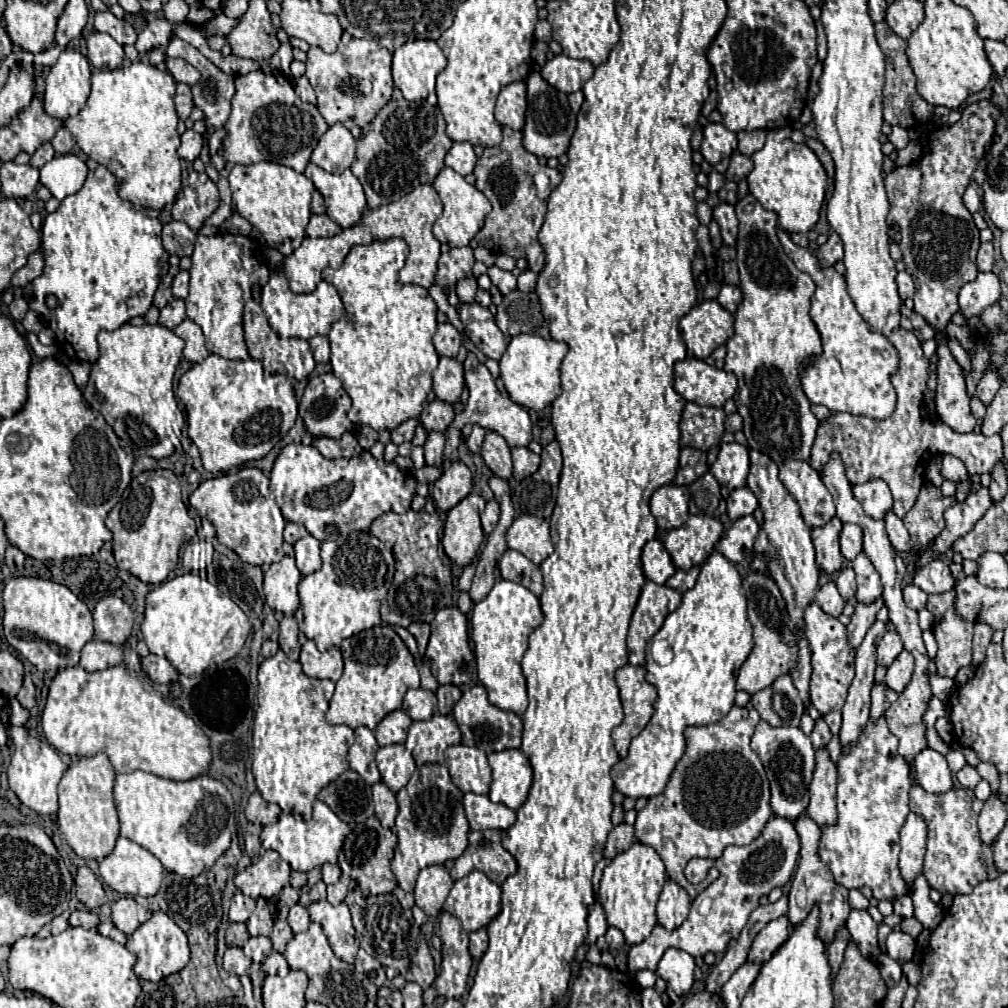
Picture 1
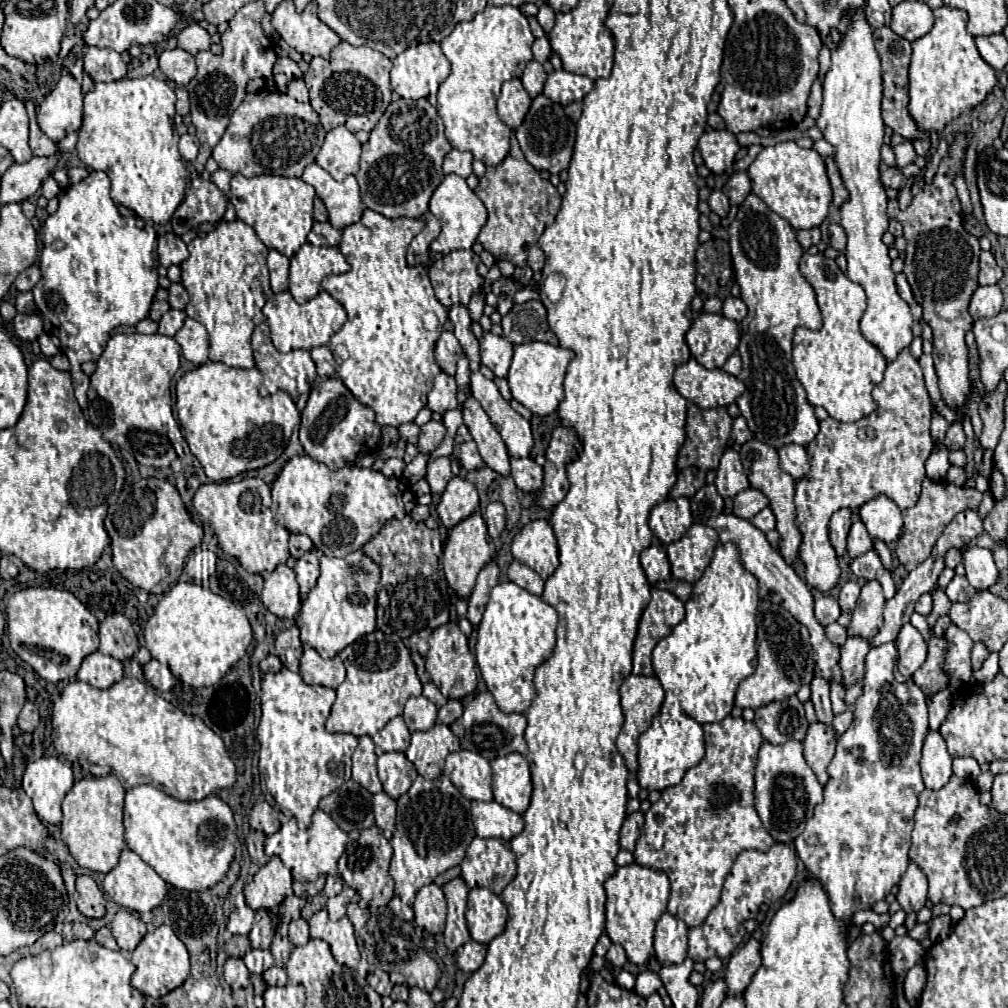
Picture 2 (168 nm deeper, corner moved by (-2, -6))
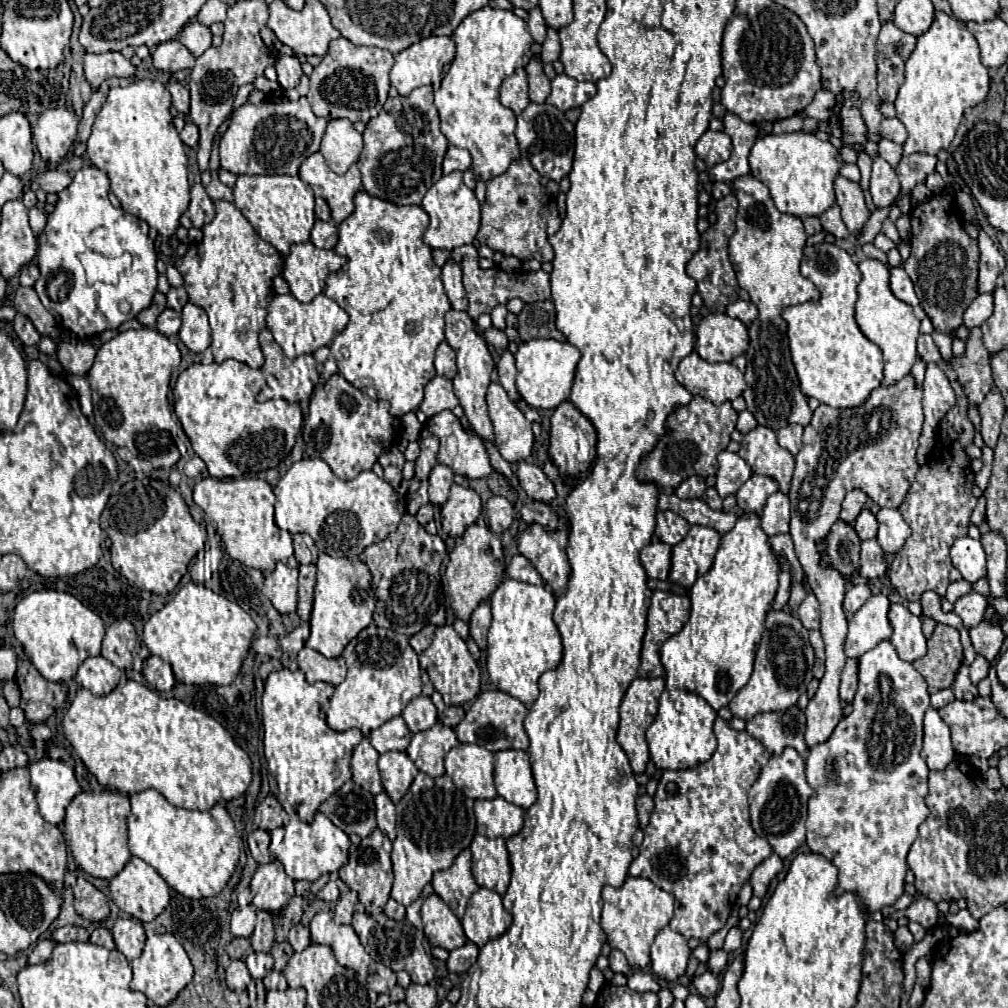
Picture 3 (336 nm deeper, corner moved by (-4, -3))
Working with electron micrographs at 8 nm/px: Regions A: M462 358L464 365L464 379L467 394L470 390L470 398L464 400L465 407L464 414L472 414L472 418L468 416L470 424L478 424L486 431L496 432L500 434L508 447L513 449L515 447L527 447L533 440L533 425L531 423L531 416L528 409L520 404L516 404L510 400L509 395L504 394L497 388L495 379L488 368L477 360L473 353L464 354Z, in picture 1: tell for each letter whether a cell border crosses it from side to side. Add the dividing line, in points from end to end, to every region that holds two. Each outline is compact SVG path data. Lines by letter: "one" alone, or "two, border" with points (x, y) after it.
A: one

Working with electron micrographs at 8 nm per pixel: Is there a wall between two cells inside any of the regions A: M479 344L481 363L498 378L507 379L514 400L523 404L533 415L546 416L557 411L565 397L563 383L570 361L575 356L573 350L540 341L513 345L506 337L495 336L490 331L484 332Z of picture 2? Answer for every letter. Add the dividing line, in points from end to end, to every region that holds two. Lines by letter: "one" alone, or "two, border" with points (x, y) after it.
A: two, border (513, 345), (512, 359), (507, 371), (507, 378)

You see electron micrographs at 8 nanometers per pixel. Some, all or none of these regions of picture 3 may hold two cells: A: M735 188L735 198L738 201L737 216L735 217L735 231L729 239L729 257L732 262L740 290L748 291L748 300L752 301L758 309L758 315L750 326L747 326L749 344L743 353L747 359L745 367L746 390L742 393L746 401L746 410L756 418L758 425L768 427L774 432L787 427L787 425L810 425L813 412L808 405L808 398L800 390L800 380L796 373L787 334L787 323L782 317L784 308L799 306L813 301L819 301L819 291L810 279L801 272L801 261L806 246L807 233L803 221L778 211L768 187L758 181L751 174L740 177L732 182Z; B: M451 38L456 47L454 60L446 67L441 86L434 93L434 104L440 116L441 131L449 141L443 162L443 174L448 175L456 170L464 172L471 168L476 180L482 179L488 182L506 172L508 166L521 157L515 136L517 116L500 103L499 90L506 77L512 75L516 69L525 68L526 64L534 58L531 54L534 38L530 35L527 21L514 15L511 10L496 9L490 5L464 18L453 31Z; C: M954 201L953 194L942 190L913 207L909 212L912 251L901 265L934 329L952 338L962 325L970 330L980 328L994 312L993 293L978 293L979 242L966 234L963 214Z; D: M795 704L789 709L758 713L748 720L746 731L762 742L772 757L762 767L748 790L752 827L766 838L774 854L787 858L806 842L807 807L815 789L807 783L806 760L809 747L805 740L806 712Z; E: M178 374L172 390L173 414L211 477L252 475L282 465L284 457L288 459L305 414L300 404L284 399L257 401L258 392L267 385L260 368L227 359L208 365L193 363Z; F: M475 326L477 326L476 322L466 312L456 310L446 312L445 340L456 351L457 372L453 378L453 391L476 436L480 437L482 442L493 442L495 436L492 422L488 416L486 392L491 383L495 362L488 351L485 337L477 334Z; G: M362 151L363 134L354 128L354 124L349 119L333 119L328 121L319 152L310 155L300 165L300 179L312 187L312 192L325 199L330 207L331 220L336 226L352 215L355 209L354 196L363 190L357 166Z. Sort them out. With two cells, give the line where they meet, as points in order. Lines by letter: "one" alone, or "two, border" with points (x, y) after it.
A: one
B: two, border (449, 145), (453, 144), (465, 148), (471, 156), (471, 167)
C: two, border (979, 294), (969, 303), (963, 313), (962, 321), (965, 324)
D: two, border (772, 755), (778, 754), (786, 746), (792, 746), (805, 757)
E: one
F: one
G: two, border (318, 152), (322, 155), (327, 165), (338, 174), (342, 174), (354, 163), (356, 164)

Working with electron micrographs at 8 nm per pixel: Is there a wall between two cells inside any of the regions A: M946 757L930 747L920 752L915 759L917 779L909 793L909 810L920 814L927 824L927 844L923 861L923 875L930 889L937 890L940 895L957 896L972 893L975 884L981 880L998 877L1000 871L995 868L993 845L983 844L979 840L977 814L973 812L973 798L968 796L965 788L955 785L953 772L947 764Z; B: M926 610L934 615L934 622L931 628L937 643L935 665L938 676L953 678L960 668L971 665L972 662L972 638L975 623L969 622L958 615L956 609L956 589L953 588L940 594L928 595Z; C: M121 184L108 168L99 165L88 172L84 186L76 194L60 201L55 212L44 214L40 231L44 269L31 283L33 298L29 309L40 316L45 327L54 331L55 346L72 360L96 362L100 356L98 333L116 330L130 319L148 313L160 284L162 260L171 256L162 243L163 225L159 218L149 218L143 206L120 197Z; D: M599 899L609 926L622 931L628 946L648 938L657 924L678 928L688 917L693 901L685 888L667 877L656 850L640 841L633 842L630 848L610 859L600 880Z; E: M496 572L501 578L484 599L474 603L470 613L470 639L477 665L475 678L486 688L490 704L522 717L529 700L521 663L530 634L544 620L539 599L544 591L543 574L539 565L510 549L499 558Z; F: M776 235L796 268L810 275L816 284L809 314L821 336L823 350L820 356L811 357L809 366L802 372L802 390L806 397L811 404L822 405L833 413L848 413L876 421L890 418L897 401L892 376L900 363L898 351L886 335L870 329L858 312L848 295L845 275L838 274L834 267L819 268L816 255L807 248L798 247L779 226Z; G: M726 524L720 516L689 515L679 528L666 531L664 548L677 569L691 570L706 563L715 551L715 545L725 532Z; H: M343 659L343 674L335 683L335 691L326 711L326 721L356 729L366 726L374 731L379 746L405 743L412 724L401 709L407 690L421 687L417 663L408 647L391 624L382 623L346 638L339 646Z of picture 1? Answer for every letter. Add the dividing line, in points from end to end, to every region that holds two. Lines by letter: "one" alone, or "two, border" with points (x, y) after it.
A: two, border (914, 782), (930, 793), (943, 793), (954, 784)
B: one
C: one
D: two, border (667, 877), (657, 897), (655, 908), (657, 923)
E: two, border (500, 578), (516, 581), (527, 587), (538, 597)
F: one
G: one
H: two, border (400, 709), (390, 711), (375, 726), (374, 730)

